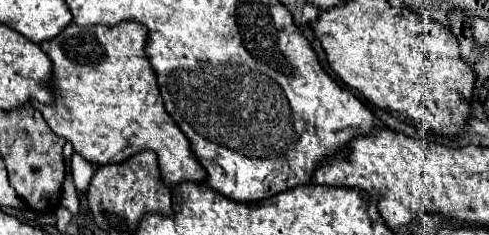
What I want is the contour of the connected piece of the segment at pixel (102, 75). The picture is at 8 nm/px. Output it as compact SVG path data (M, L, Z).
M135 21L119 23L115 27L103 27L103 25L79 27L71 23L55 39L41 43L41 49L53 61L53 87L57 89L59 95L57 103L43 105L33 101L33 107L43 113L45 121L59 137L67 139L73 145L73 149L93 165L117 165L141 151L151 149L157 153L161 179L167 187L183 181L203 183L207 181L205 169L201 167L199 159L193 157L191 145L183 135L183 131L173 123L171 115L165 111L161 91L157 87L157 75L153 71L153 65L149 63L145 45L147 45L147 29Z

